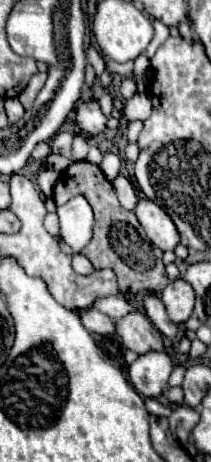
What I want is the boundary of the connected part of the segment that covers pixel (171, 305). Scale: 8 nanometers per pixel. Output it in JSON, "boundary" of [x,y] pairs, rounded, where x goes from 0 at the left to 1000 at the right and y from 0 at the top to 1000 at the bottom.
{"boundary":[[[863,602],[806,610],[768,628],[758,645],[787,662],[787,675],[796,675],[806,693],[834,697],[834,701],[872,701],[900,688],[900,680],[919,675],[919,628]]]}

